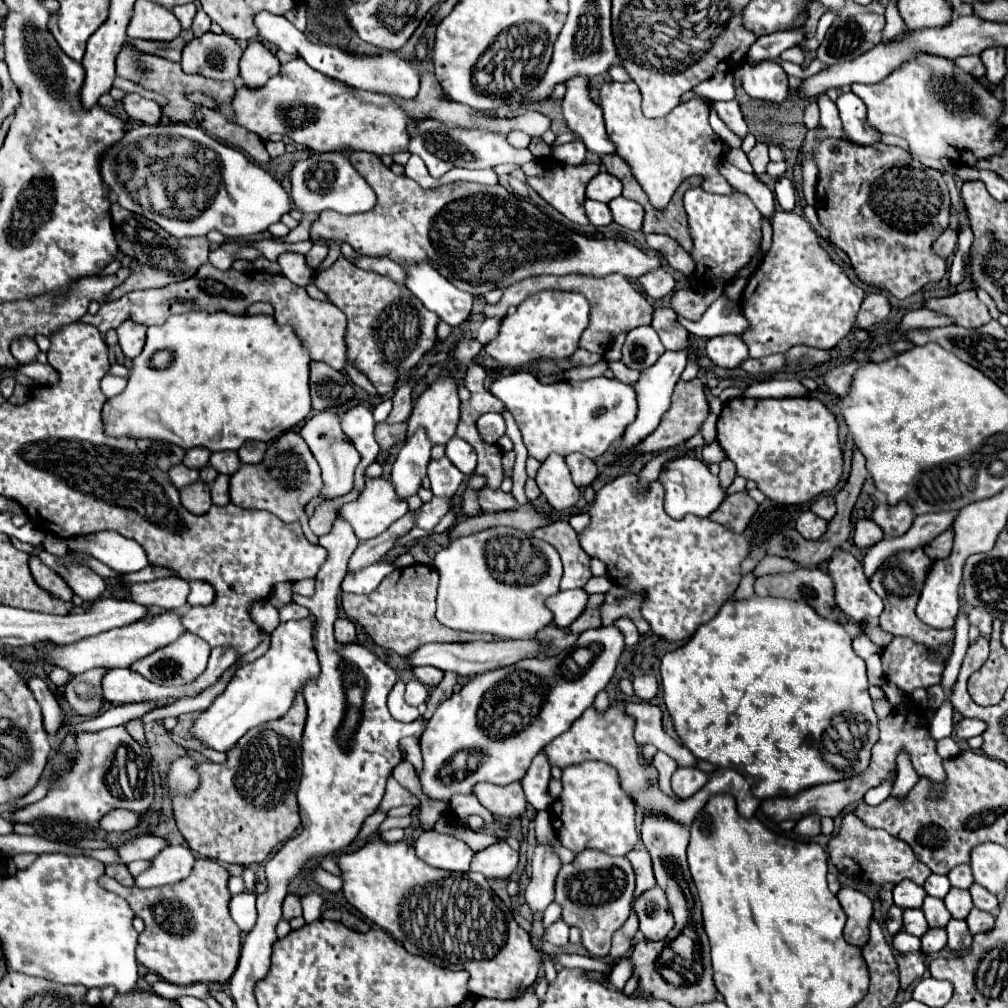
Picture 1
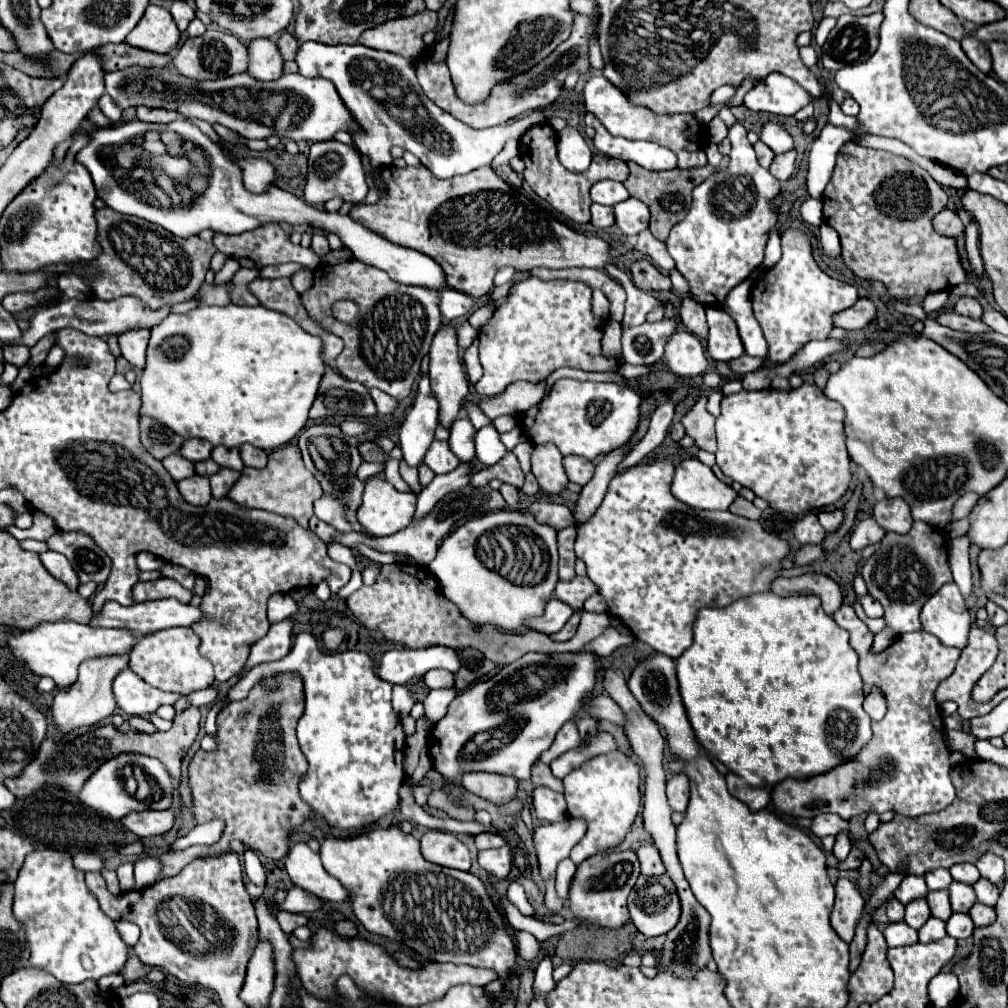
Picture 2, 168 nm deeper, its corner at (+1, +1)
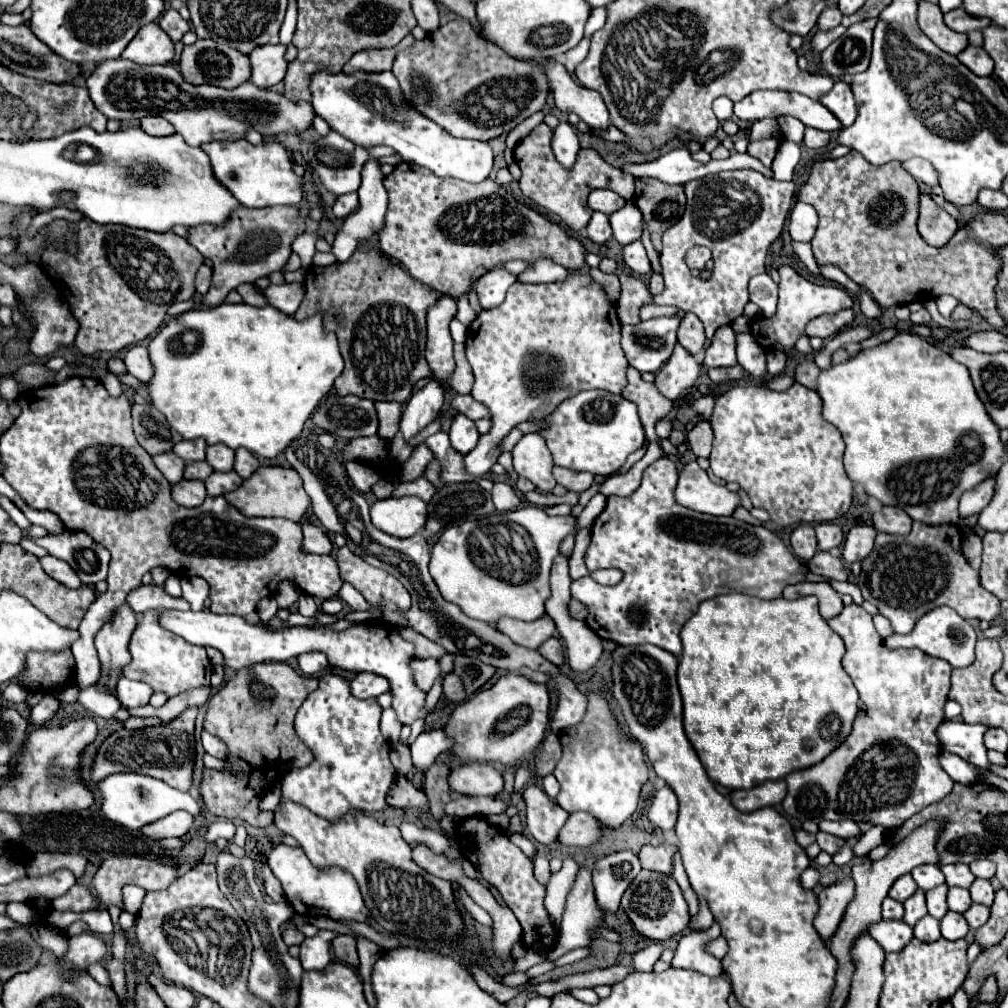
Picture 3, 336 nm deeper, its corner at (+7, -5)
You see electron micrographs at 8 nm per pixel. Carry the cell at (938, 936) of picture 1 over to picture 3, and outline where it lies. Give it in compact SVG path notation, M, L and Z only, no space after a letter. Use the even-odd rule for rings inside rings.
M923 916L923 920L919 920L913 928L913 934L917 940L921 942L935 942L941 938L941 930L939 930L939 922L933 916Z

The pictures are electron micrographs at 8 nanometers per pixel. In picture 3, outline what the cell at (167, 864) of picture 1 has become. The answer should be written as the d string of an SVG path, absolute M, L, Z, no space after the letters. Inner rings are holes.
M215 820L213 824L209 824L205 828L205 842L207 844L215 844L217 838L225 838L225 840L231 840L235 834L235 824L229 822L229 820Z

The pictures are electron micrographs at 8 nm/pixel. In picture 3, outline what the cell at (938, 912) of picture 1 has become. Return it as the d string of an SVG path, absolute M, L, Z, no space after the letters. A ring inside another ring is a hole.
M947 884L927 892L927 910L937 920L941 920L947 914L947 910L949 910L947 902L945 902L945 896L947 896Z

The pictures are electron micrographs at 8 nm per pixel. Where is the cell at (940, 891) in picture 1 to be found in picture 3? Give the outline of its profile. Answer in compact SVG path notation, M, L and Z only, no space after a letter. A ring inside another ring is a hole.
M927 864L919 866L919 868L915 868L911 872L911 876L917 882L917 886L923 888L925 892L933 890L933 888L937 888L941 884L945 884L945 876L943 876L943 872L935 864L931 864L931 866L927 866Z

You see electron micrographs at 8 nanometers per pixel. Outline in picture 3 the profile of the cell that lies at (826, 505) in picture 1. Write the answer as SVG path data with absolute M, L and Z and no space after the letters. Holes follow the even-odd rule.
M821 522L821 524L815 524L815 532L817 532L819 550L837 548L843 542L843 532L841 532L841 526L839 524Z

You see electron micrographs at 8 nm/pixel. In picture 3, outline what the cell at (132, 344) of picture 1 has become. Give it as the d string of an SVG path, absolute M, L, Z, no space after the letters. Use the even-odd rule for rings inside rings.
M143 344L131 346L131 348L127 350L123 362L125 362L125 366L127 366L127 372L133 374L137 380L141 380L141 382L151 380L153 368L151 368L151 362L149 362L149 356L147 356L147 348L145 348Z

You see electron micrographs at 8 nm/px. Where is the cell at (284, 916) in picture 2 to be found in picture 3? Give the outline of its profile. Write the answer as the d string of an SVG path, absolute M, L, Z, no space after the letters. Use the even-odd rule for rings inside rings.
M287 928L287 930L283 930L283 940L285 940L285 944L287 946L293 946L293 944L301 944L303 942L303 932L299 932L297 928Z

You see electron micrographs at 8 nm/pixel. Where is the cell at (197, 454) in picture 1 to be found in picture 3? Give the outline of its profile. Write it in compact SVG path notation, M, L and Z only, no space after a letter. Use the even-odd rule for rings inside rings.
M181 440L179 444L175 444L173 452L183 458L187 464L189 462L199 462L199 460L205 460L205 450L207 450L207 444L205 440Z

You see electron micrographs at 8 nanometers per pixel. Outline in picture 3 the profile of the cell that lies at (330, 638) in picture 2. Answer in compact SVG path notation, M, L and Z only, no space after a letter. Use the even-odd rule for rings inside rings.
M307 652L307 654L299 656L299 668L309 676L317 676L327 666L329 666L329 662L323 652Z

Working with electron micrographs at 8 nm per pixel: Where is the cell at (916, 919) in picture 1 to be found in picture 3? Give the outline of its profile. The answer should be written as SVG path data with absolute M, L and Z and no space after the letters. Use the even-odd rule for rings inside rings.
M917 890L915 896L911 896L911 900L903 902L905 906L905 916L903 922L907 922L909 926L915 926L917 920L921 920L927 914L927 906L925 906L925 892Z

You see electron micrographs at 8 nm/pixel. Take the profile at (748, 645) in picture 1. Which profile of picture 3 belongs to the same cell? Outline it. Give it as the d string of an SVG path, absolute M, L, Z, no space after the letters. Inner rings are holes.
M723 594L719 598L705 600L699 604L699 610L695 616L691 616L683 630L681 630L681 640L683 640L683 656L679 660L679 670L677 670L677 680L679 680L679 690L683 698L683 726L685 734L691 740L695 752L699 754L707 774L711 780L719 782L721 786L727 788L753 788L763 784L765 780L781 780L789 772L799 770L799 768L809 768L817 762L821 762L825 756L829 756L839 744L847 740L853 728L853 720L859 714L859 694L857 688L853 686L853 680L841 666L841 658L845 654L845 644L841 636L837 636L827 622L819 616L817 610L817 598L815 596L803 596L797 600L785 600L785 598L775 598L775 600L761 600L749 594Z

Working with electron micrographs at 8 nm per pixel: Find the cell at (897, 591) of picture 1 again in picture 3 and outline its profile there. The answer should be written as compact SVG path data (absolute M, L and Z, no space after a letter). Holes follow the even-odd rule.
M913 522L913 530L907 536L877 534L875 548L861 566L857 586L863 598L875 604L879 614L891 622L895 634L909 634L915 622L939 604L951 606L965 620L979 618L993 622L999 616L1001 602L979 584L977 572L965 562L961 530L953 524L927 526Z

